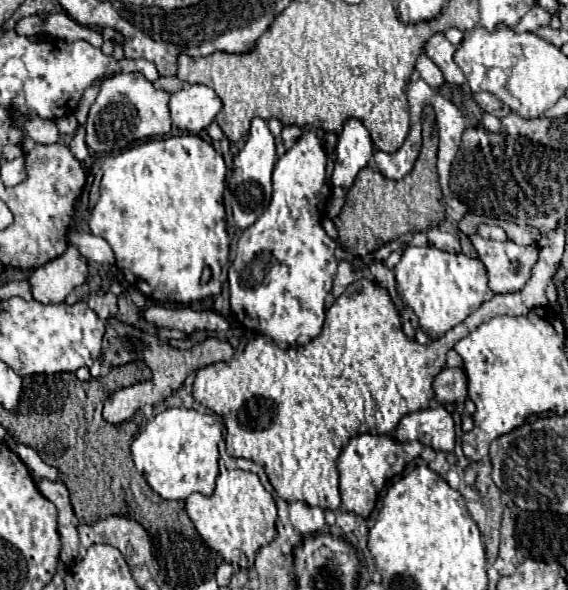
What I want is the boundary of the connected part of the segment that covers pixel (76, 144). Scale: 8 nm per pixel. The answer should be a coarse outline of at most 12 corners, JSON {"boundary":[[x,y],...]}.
{"boundary":[[84,125],[74,133],[70,147],[78,161],[89,156],[84,143]]}

